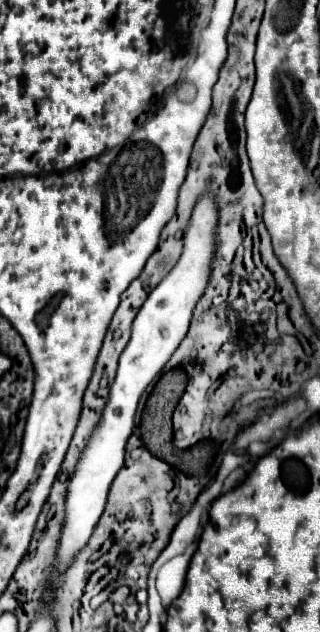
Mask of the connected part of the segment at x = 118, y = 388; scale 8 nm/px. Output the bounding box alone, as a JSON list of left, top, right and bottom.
[54,194,218,576]

